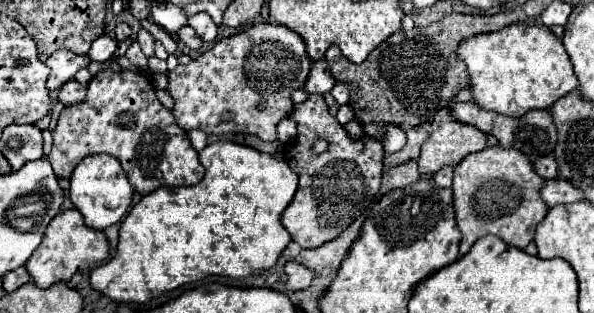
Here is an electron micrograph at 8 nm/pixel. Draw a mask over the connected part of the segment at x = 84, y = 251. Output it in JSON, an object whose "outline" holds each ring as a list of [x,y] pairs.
{"outline":[[[71,208],[59,212],[51,220],[51,226],[47,226],[47,232],[43,236],[43,242],[39,244],[39,250],[35,250],[35,254],[31,254],[31,262],[27,262],[27,270],[39,288],[49,288],[55,282],[69,282],[75,272],[87,270],[103,262],[107,256],[109,256],[109,240],[105,232],[85,226],[79,210]]]}

